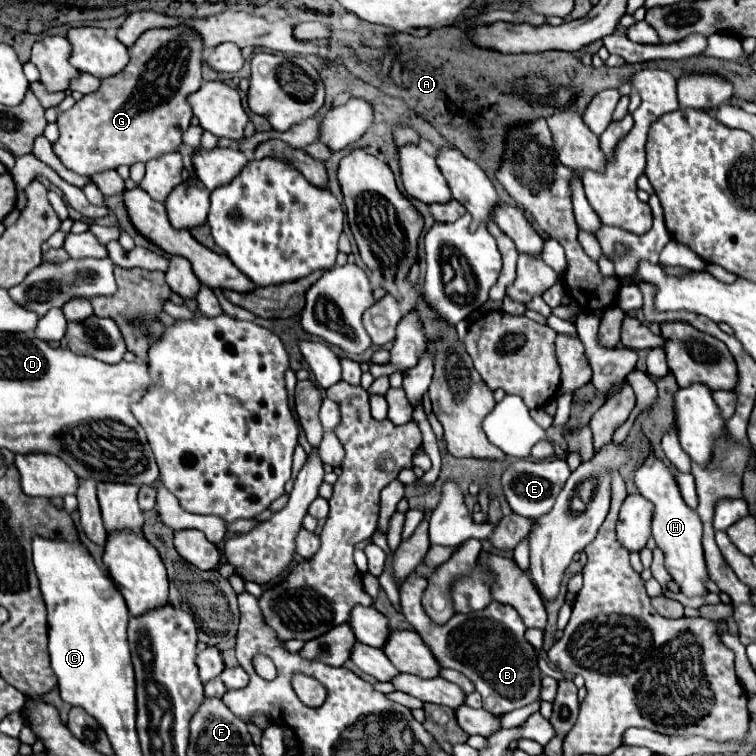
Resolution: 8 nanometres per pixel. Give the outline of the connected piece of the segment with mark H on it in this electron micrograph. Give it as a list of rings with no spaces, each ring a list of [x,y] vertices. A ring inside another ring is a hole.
[[[649,456],[647,462],[635,472],[635,484],[639,492],[655,504],[655,514],[653,514],[653,538],[657,546],[665,554],[665,570],[673,578],[673,582],[679,586],[679,590],[685,596],[707,596],[707,564],[703,560],[703,546],[701,546],[701,520],[695,510],[691,510],[681,494],[679,488],[669,472],[669,468],[657,460],[655,456]]]

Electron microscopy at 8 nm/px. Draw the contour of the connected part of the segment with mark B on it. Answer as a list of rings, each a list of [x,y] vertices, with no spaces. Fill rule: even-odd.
[[[409,574],[401,586],[401,612],[415,632],[429,644],[431,652],[443,668],[465,674],[483,698],[483,710],[501,716],[515,708],[523,708],[541,698],[541,670],[537,666],[535,648],[523,638],[525,624],[517,610],[509,604],[491,602],[481,612],[453,614],[447,624],[435,624],[425,612],[421,598],[427,580]]]

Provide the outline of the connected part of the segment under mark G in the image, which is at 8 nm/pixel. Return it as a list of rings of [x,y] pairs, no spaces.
[[[183,24],[165,30],[153,28],[137,38],[137,44],[133,44],[133,52],[129,48],[129,54],[129,64],[117,76],[101,80],[99,90],[85,94],[71,110],[61,112],[57,118],[59,138],[53,144],[53,152],[61,160],[61,164],[75,174],[91,178],[97,172],[113,170],[123,164],[131,166],[135,162],[147,162],[157,156],[175,152],[183,144],[183,134],[187,132],[193,118],[193,112],[185,98],[201,86],[201,36],[197,36],[193,28]]]

